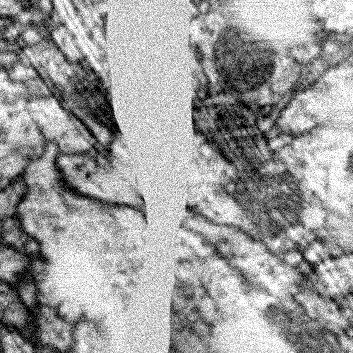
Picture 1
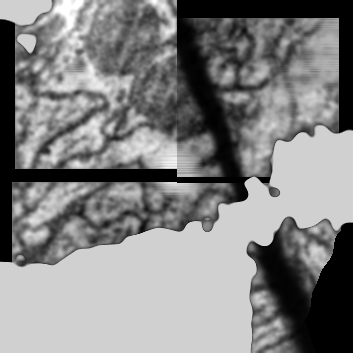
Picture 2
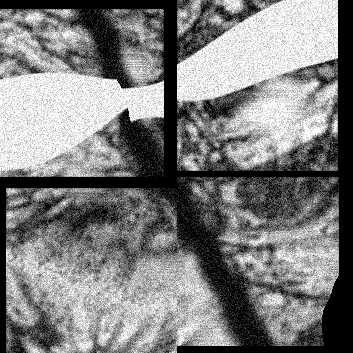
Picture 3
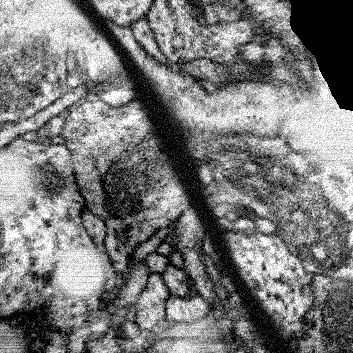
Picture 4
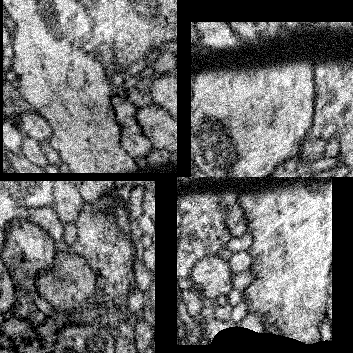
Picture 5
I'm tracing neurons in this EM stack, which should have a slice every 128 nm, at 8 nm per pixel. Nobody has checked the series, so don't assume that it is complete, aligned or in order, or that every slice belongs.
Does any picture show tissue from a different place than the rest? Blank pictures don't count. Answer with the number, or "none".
5

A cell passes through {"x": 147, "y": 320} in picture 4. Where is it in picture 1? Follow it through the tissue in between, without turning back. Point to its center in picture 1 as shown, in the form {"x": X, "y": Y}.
{"x": 73, "y": 135}

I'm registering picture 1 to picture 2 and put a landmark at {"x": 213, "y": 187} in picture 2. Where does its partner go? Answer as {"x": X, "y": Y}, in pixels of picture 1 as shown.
{"x": 141, "y": 226}

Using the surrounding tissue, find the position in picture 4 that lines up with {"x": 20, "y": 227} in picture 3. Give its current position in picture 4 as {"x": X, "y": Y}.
{"x": 232, "y": 302}

